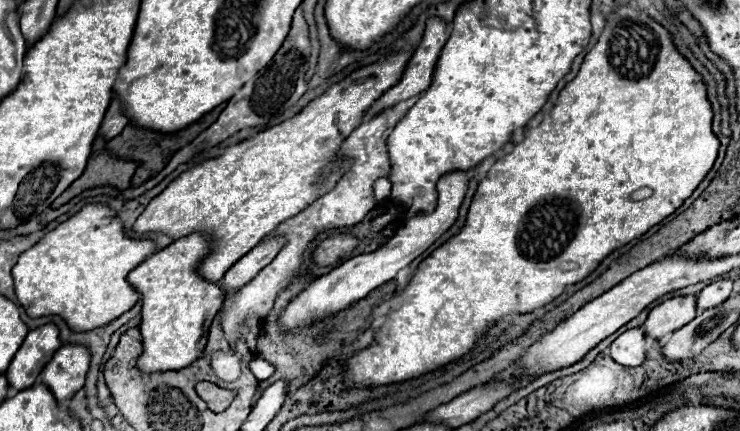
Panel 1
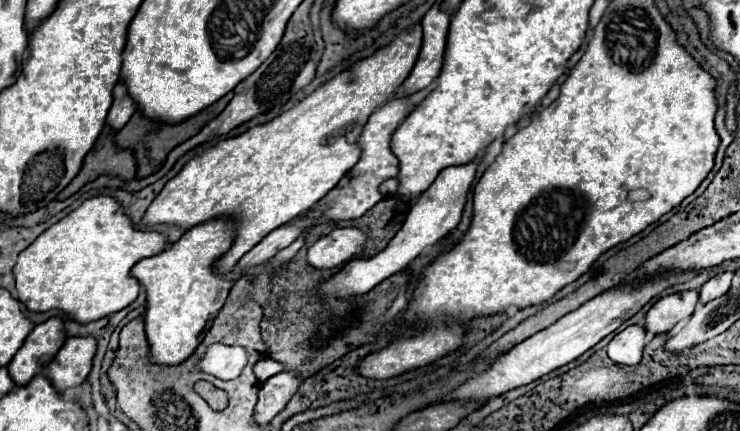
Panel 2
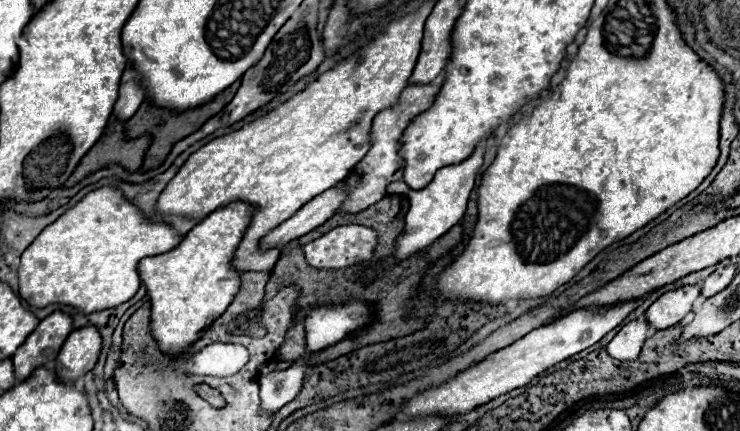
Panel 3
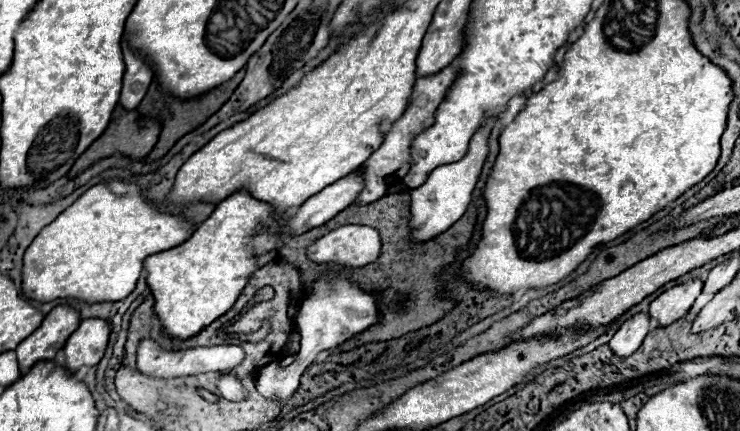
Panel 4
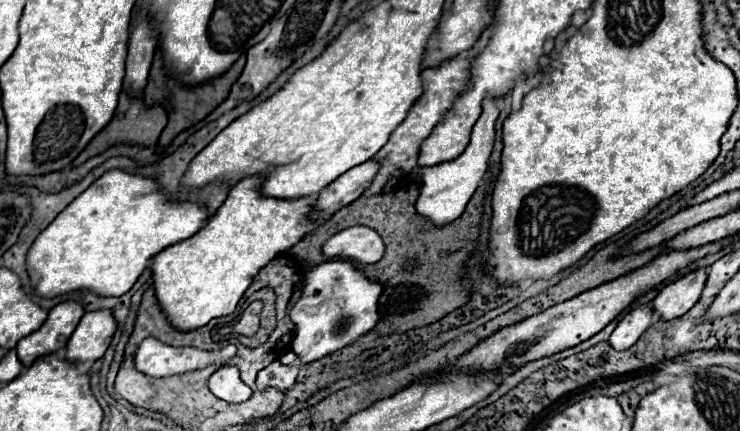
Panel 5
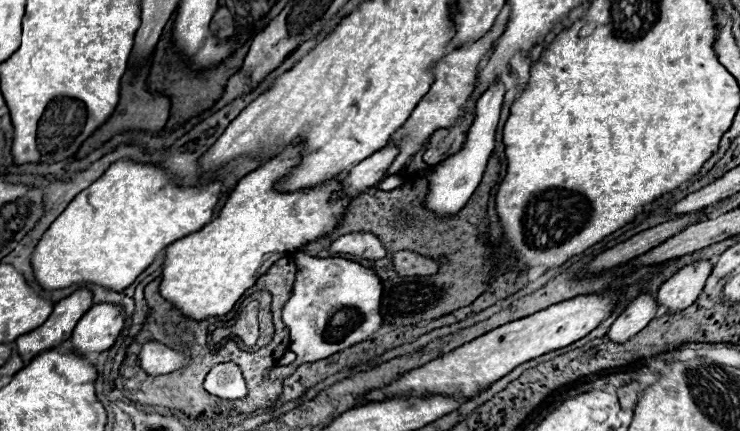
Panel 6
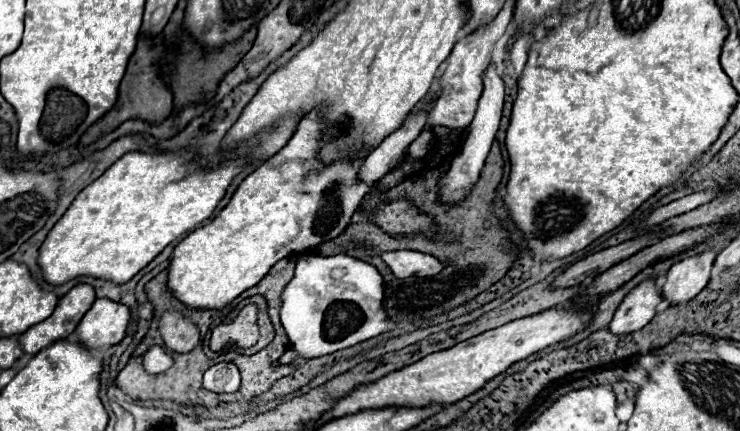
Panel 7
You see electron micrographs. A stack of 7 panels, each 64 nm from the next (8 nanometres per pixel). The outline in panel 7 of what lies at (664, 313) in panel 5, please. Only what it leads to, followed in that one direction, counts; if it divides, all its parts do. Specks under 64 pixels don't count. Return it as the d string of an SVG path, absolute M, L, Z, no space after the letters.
M710 248L672 264L666 274L666 284L662 286L664 298L670 304L682 304L702 292L710 280L710 270L718 252L720 248Z

